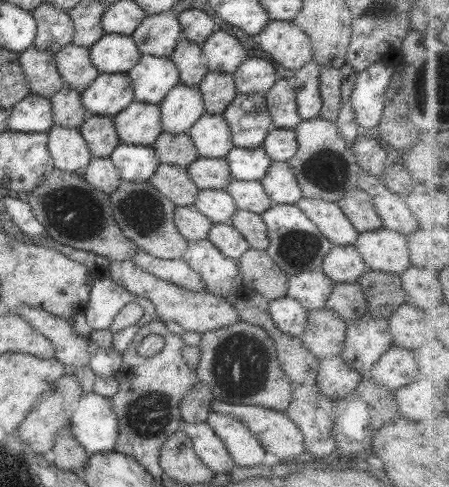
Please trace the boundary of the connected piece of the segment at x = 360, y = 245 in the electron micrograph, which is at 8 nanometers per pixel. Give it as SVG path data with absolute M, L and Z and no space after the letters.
M381 226L358 233L352 245L367 266L369 275L381 273L398 277L410 265L406 238L404 234Z

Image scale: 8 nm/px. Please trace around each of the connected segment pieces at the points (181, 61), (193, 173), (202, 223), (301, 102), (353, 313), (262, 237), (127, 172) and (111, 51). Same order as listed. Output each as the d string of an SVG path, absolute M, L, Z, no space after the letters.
M181 37L169 59L178 70L178 82L186 87L197 87L208 72L200 45Z
M198 156L186 166L188 177L198 189L224 190L233 179L224 158Z
M193 204L184 207L174 207L173 224L177 232L179 232L187 242L205 239L209 229L213 225Z
M311 60L297 69L291 80L294 86L297 115L302 120L318 117L321 99L318 89L320 65Z
M363 282L334 283L324 309L335 311L343 321L353 321L366 312L367 297L362 292Z
M236 209L229 224L246 240L249 249L265 251L268 247L266 226L260 215Z
M121 143L113 149L108 159L117 168L121 181L140 183L149 181L160 163L151 146Z
M104 33L88 48L89 58L100 73L126 73L142 55L131 36Z

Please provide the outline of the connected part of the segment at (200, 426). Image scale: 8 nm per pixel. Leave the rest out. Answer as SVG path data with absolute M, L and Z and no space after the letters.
M206 422L185 423L183 431L189 437L195 454L208 470L229 470L235 465L223 441L217 438Z

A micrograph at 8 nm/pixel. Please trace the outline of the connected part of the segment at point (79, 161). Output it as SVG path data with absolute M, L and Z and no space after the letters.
M53 124L47 133L47 150L53 166L60 171L80 173L91 154L78 129Z

